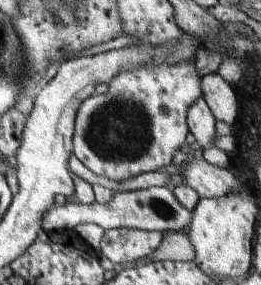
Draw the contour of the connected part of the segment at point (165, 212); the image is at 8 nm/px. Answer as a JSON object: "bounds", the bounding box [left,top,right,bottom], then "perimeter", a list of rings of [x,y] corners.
{"bounds":[41,186,191,233],"perimeter":[[[151,186],[147,189],[115,192],[111,201],[106,204],[100,204],[96,201],[92,204],[66,202],[63,206],[59,206],[54,203],[50,209],[46,210],[41,228],[44,231],[74,231],[78,225],[94,223],[106,230],[129,228],[165,233],[170,232],[170,230],[186,230],[191,218],[191,212],[186,211],[179,204],[174,194],[172,194],[172,189]]]}

